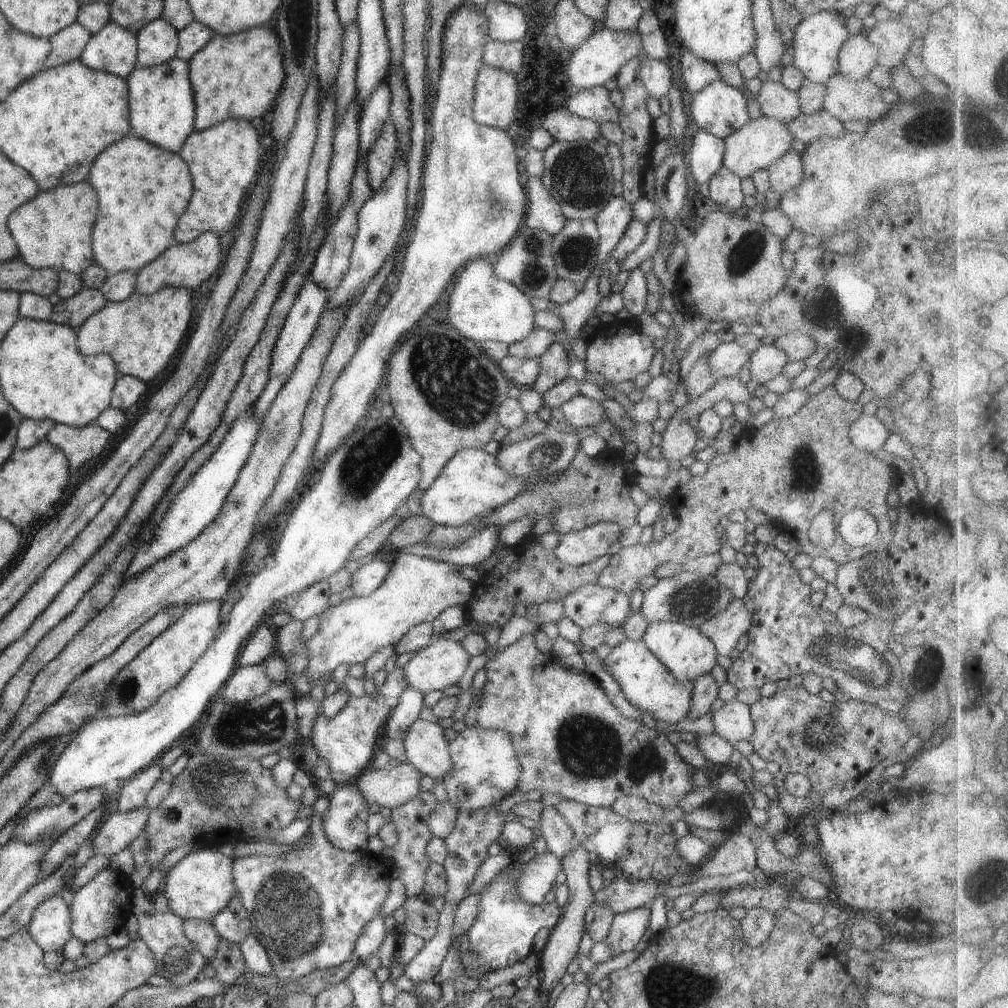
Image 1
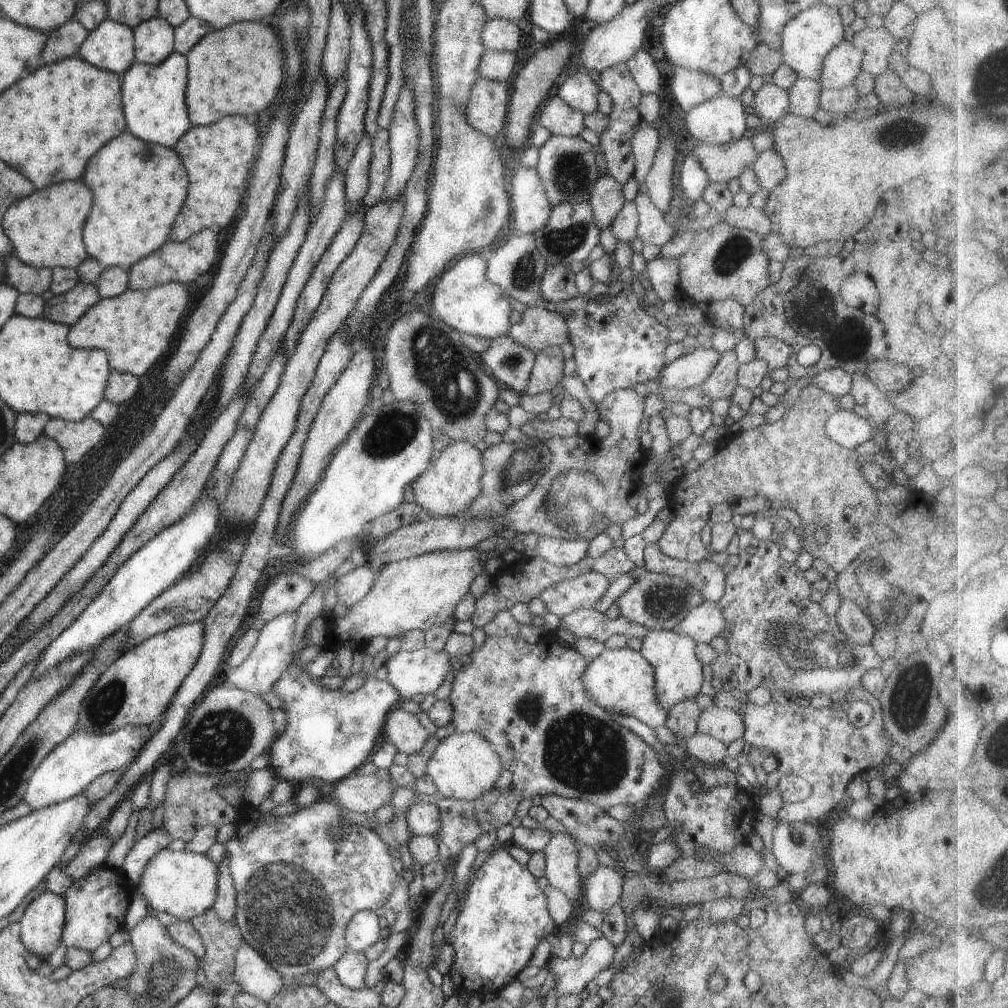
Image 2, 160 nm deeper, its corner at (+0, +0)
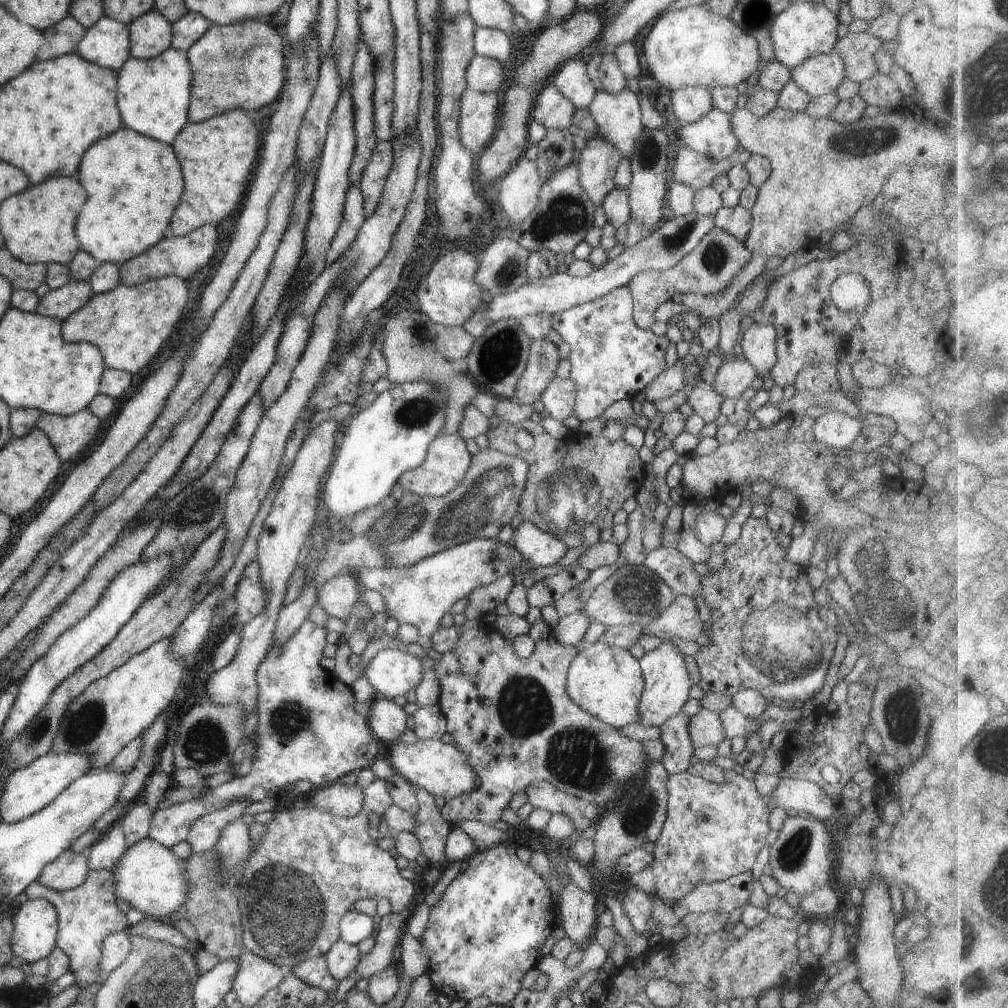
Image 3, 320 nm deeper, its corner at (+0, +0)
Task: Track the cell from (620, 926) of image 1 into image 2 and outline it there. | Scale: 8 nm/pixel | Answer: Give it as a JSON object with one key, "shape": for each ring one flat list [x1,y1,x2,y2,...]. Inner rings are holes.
{"shape":[[602,936,587,945,580,958,551,957,547,967,556,978,556,984,551,990,558,997,579,995,590,982,594,982,594,978,602,970,613,967,616,951,617,949]]}

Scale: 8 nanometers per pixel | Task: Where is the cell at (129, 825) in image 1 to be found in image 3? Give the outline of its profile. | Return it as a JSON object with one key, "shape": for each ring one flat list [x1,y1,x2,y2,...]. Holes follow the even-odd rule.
{"shape":[[68,850,48,863,36,882,55,891,69,891,85,882,89,874,89,859]]}

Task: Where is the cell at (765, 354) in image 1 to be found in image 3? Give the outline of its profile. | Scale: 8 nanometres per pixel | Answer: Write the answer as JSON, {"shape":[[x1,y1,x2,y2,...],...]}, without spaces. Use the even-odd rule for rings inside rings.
{"shape":[[728,360,717,370,712,386,721,397,738,399,756,375,757,370,748,361]]}

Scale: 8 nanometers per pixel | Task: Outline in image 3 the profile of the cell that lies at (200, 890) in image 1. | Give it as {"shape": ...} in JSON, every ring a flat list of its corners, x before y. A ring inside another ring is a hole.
{"shape":[[150,838,139,840,127,848,112,874,115,880,113,891,118,900,127,902,146,917,166,920,170,913,185,903,185,892,189,891,189,881,185,879,185,860]]}

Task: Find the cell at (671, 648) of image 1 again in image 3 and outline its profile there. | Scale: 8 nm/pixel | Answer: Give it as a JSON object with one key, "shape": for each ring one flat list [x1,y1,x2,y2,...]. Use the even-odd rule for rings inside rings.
{"shape":[[669,641,654,650,648,651,640,660,643,672,644,687,638,705,638,723,644,727,661,728,673,716,681,712,685,702,689,699,688,690,693,685,682,658,682,653]]}

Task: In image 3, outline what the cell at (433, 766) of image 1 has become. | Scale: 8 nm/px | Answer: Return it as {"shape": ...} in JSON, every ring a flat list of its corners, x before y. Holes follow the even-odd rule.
{"shape":[[376,697,370,700,367,723,376,740,383,747,390,747,398,742,398,737,406,730,408,716,393,699]]}

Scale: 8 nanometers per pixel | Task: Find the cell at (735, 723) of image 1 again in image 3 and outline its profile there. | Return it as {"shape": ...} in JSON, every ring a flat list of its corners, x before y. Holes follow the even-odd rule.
{"shape":[[706,709,689,718,689,735,694,751,706,745,717,745,726,737,720,715]]}

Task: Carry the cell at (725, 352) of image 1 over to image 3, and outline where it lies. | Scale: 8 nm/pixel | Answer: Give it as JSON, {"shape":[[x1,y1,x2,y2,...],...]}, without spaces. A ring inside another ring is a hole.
{"shape":[[679,359,673,366,658,375,650,384,645,386,643,390,646,401,654,404,656,400,668,398,676,394,684,388,684,368,688,365,690,359]]}

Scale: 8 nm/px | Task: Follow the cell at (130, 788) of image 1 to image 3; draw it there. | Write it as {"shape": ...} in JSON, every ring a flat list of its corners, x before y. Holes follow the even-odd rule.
{"shape":[[117,821,110,825,102,838,88,849,86,856,89,859,89,873,101,870,111,871,126,851,125,834]]}

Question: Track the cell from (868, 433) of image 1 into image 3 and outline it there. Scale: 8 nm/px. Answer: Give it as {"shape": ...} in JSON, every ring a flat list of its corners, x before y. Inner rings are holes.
{"shape":[[829,410,815,419,813,435,822,446,833,450,849,450,850,443,858,436,862,427,857,419]]}

